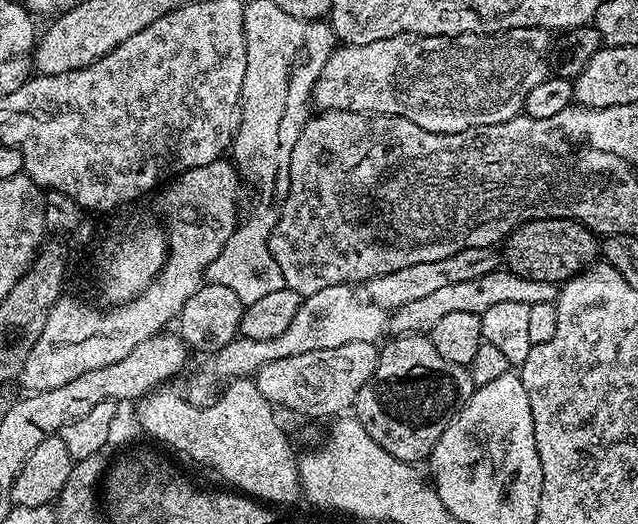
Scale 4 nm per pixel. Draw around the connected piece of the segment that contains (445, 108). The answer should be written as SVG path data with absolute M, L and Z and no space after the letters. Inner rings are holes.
M514 28L508 32L497 32L494 34L469 34L468 36L419 36L415 32L402 32L393 38L381 38L377 42L368 44L343 44L336 47L332 52L329 62L325 62L325 70L317 78L317 82L311 90L310 99L316 109L332 112L333 110L345 110L346 112L369 112L377 116L396 116L397 118L409 118L409 122L417 122L430 132L464 132L477 126L493 126L501 122L509 122L514 116L523 112L523 103L533 90L533 86L547 79L547 59L551 56L552 33L545 28Z

